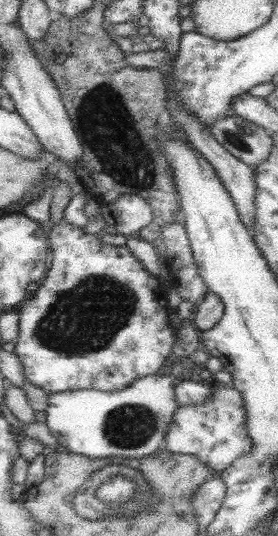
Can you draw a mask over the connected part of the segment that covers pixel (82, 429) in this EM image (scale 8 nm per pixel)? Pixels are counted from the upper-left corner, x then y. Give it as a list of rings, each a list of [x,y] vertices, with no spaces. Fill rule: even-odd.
[[[155,374],[137,377],[127,387],[117,389],[117,391],[97,391],[87,388],[47,393],[47,407],[43,409],[45,411],[44,425],[57,440],[58,445],[62,445],[75,455],[83,455],[93,460],[104,457],[139,459],[161,449],[161,441],[178,407],[173,387],[171,377]]]

